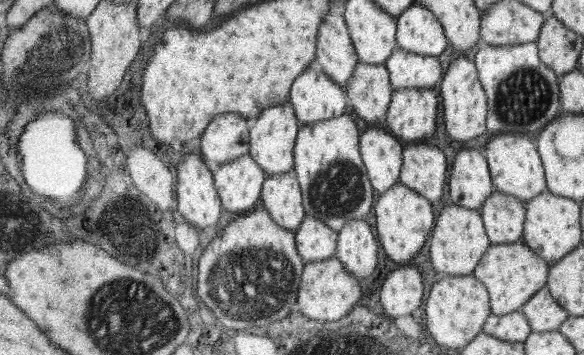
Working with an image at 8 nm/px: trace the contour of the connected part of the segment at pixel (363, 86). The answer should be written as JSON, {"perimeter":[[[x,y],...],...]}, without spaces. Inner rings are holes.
{"perimeter":[[[360,62],[346,86],[356,117],[366,121],[385,119],[393,86],[388,81],[385,64]]]}

